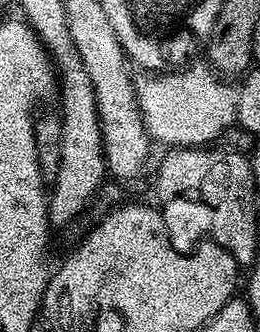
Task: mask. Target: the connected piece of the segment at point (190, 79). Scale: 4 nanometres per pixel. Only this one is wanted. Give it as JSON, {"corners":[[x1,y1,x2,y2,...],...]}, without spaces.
{"corners":[[197,64,194,68,177,70,174,76,169,74,145,74,136,81,137,100,141,103,143,122,149,131,150,141,165,146,207,146,221,131,232,129,237,124,237,90,232,83,221,84,222,77,212,67]]}

